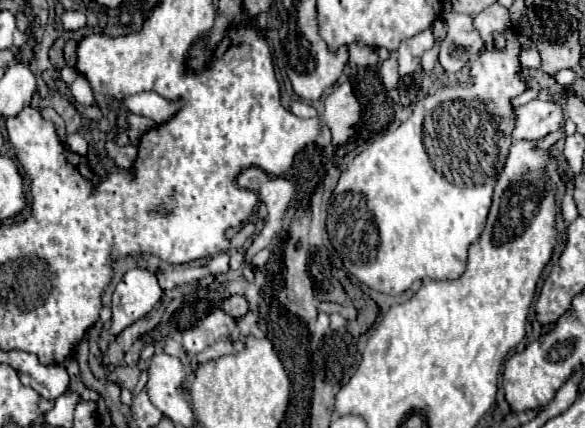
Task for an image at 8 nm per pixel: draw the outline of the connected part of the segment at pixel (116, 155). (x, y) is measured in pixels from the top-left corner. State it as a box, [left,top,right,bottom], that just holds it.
[105,140,137,168]

